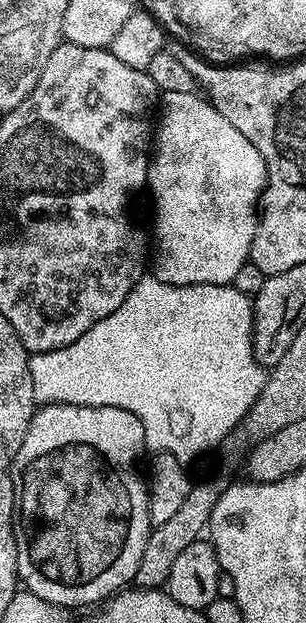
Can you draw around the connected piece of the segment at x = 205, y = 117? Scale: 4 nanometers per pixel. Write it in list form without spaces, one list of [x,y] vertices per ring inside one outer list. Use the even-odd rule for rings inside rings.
[[[163,91],[160,95],[160,110],[156,115],[156,130],[152,135],[152,158],[150,160],[150,171],[146,174],[146,181],[148,195],[154,198],[154,231],[152,227],[153,278],[177,287],[200,285],[201,283],[207,283],[208,285],[231,284],[240,267],[249,260],[250,246],[258,228],[260,200],[263,191],[266,189],[264,157],[260,157],[256,145],[252,145],[252,141],[248,141],[248,137],[244,137],[244,133],[240,133],[240,129],[233,127],[229,121],[224,121],[224,117],[220,117],[220,113],[216,113],[216,109],[210,104],[210,100],[201,94],[193,91],[186,93]]]

